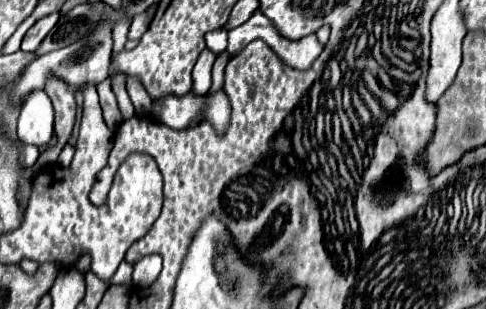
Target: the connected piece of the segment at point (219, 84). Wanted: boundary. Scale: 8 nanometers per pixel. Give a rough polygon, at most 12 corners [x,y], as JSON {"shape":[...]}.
{"shape":[[227,51],[216,57],[212,69],[214,93],[223,87],[224,71],[231,56]]}

